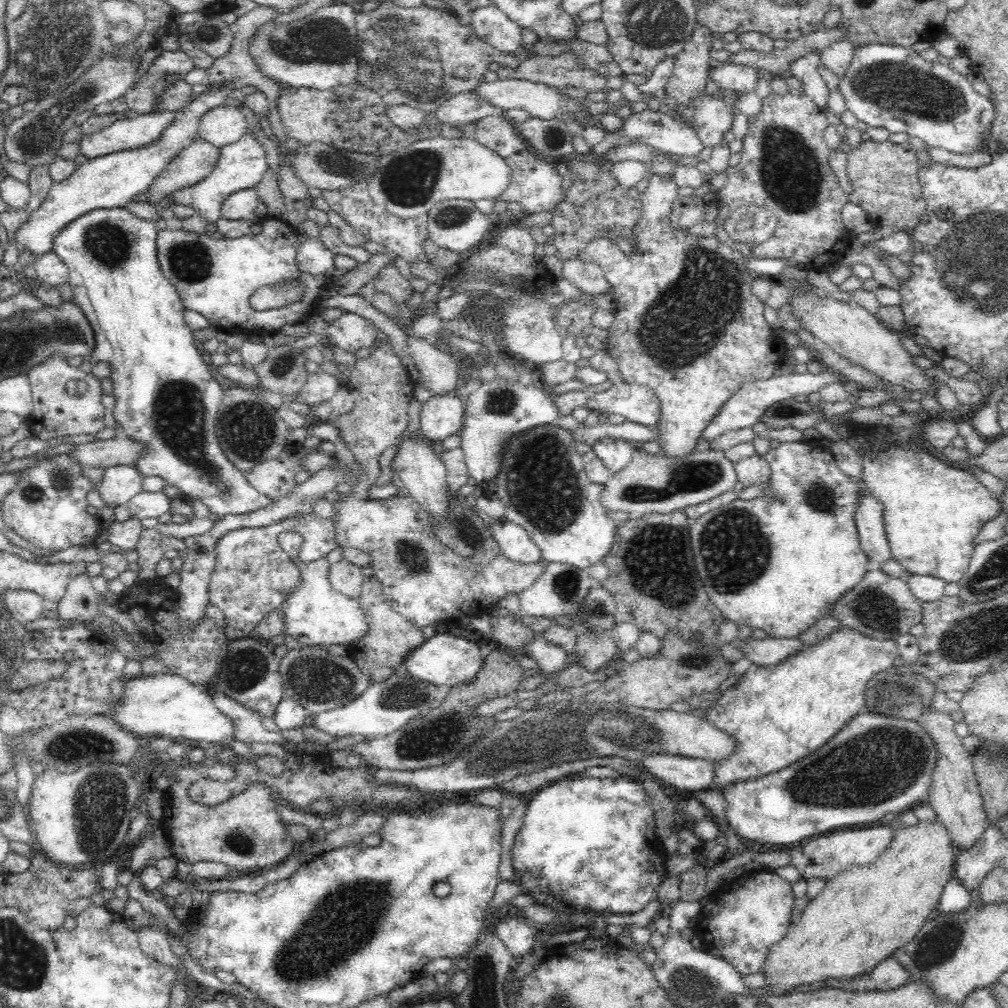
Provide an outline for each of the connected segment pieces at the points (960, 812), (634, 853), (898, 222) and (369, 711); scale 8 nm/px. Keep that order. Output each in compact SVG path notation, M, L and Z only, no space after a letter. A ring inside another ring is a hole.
M932 709L923 714L919 723L933 738L939 754L926 799L936 811L938 821L948 829L949 838L956 850L968 852L982 840L990 817L984 809L982 793L973 767L972 754L966 751L961 738L954 731L956 719L957 716Z
M620 775L614 779L610 777L590 778L590 776L574 776L574 778L564 778L564 780L552 782L552 784L548 784L548 786L544 786L533 793L526 805L524 822L520 826L514 848L512 848L513 880L524 888L524 894L534 898L534 903L546 905L548 908L552 908L552 910L558 910L558 912L568 912L568 914L585 910L594 910L596 913L612 912L612 914L624 914L624 912L632 914L638 912L652 898L658 896L661 879L667 875L666 853L662 850L655 830L654 810L645 787L629 776Z
M872 139L862 141L857 147L850 149L847 154L845 173L851 184L851 191L847 195L848 202L862 208L870 222L881 223L886 231L898 232L913 229L917 224L921 223L920 218L927 210L927 204L918 180L920 167L921 164L918 163L916 151L908 142L896 144L890 140L885 142L876 142Z
M394 673L384 678L382 682L368 684L368 688L365 688L348 704L310 715L313 717L314 727L334 737L361 734L369 739L390 734L400 729L413 717L432 710L444 696L444 691L440 686L414 678L409 673L403 676Z

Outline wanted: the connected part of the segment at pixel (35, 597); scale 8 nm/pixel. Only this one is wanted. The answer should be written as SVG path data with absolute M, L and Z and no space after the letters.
M14 589L3 594L6 611L20 624L34 621L43 614L43 597L32 590Z

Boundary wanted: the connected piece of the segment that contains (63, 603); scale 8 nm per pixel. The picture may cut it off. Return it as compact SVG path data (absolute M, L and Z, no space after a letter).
M80 572L68 582L66 594L57 602L60 618L88 622L103 614L98 610L99 596L90 578L88 572Z

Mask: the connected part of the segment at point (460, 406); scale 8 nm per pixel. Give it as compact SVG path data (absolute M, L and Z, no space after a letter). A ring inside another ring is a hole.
M457 393L433 395L422 404L420 433L436 445L446 436L461 430L465 416L465 401Z

